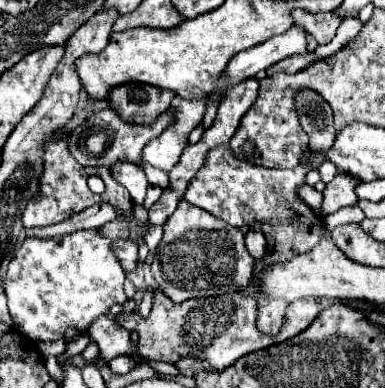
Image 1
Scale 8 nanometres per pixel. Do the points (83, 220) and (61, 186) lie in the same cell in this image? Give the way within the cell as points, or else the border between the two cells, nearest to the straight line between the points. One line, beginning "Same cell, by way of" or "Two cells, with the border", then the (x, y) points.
Two cells, with the border (24, 229), (47, 227), (64, 222), (67, 218), (72, 217), (73, 214), (82, 212), (85, 208), (98, 203)

